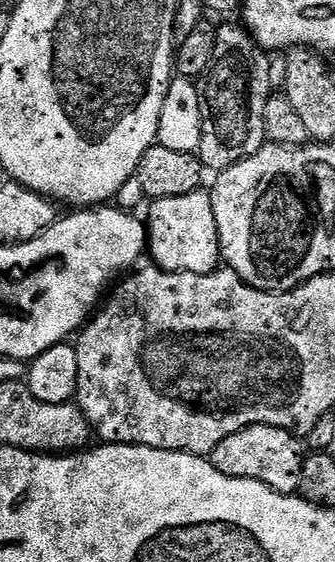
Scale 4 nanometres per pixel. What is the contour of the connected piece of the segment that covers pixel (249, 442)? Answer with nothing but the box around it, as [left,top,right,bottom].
[210,426,305,496]

